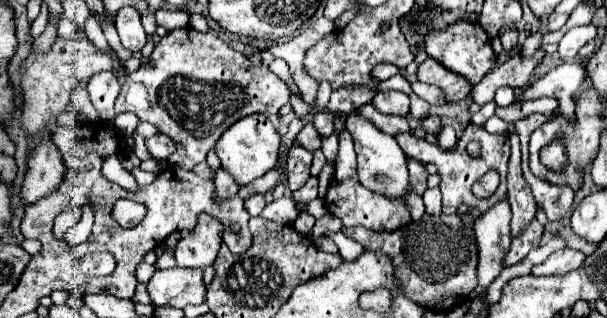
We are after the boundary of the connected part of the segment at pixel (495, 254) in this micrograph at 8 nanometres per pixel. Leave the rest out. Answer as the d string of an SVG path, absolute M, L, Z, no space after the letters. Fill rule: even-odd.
M498 201L476 219L474 233L478 243L478 285L482 293L502 273L504 257L510 251L510 203Z

